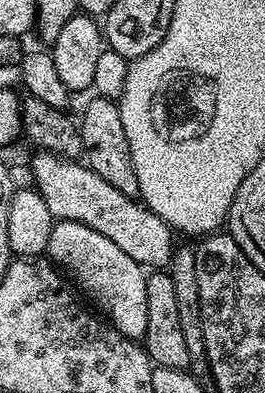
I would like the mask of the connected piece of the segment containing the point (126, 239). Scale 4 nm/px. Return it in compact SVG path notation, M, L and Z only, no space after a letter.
M36 150L34 154L35 156L29 160L33 186L41 193L41 197L45 197L45 205L49 205L52 220L77 221L89 225L89 229L97 229L101 237L109 237L113 245L121 248L121 253L133 257L133 261L137 261L145 269L163 269L170 264L171 254L174 253L177 243L176 240L171 240L172 228L168 227L165 221L161 221L161 217L154 215L142 202L136 201L132 196L113 189L113 185L97 177L97 173L93 173L93 169L88 167L86 162L63 159L48 151Z

